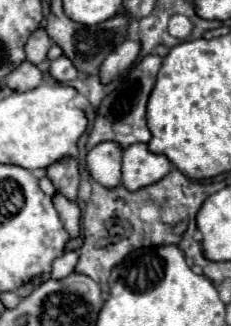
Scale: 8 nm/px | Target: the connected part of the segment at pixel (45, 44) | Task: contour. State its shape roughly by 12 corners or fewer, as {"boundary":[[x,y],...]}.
{"boundary":[[43,28],[33,32],[25,44],[31,64],[41,64],[53,40]]}

